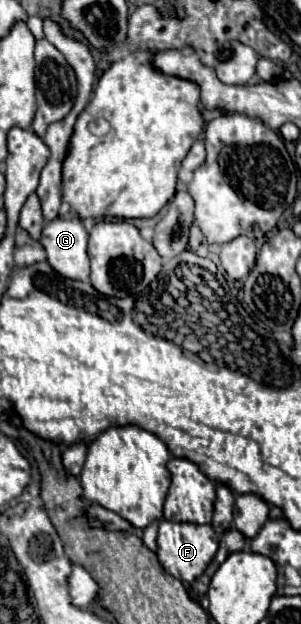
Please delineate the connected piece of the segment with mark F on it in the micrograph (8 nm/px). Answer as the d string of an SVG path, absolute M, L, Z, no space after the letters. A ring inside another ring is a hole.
M161 520L159 522L157 546L159 546L157 556L159 556L159 562L165 568L165 572L169 572L171 576L179 578L181 582L193 582L195 578L199 578L203 574L203 570L213 560L213 556L217 552L217 546L219 546L219 538L215 534L215 530L211 528L211 524L179 523Z

